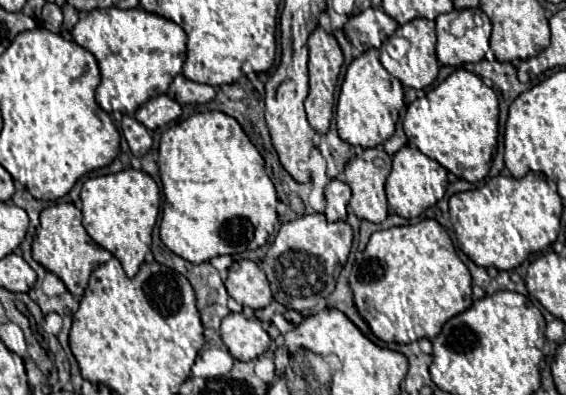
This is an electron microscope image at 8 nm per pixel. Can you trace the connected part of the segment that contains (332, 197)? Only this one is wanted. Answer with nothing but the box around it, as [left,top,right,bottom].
[325,179,351,221]

